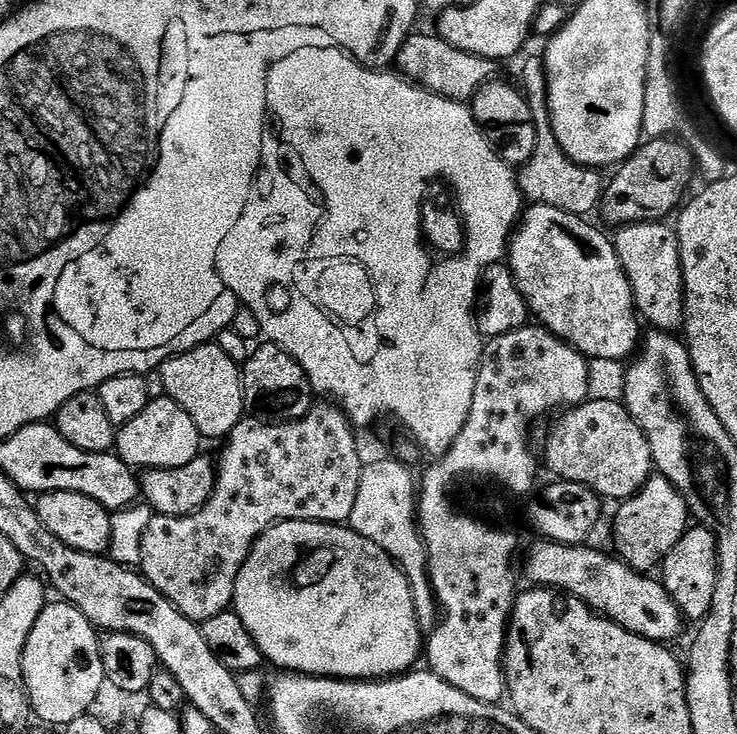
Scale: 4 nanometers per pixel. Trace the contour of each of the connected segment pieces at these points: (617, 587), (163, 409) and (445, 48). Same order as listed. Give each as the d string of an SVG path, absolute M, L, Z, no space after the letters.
M536 543L540 544L534 545L524 560L524 572L532 579L533 585L559 590L568 596L576 596L583 604L587 604L593 612L607 616L615 624L620 624L626 630L630 630L647 640L672 642L668 640L674 639L683 630L684 624L686 625L680 607L673 602L659 579L651 580L653 578L651 575L635 572L615 555L609 554L607 556L606 553L599 552L596 548L588 548L589 546L584 544Z
M163 398L149 400L146 410L142 410L134 422L119 425L114 452L133 470L177 468L194 462L194 458L201 455L200 444L202 437L190 414L186 414L186 410L182 410L182 406L172 400Z
M435 34L416 35L409 35L408 39L405 40L394 64L399 75L414 84L419 84L426 91L438 94L447 100L468 102L471 101L473 94L478 89L486 86L491 80L497 79L497 61L487 60L474 54L466 54L462 50L450 46L441 36Z

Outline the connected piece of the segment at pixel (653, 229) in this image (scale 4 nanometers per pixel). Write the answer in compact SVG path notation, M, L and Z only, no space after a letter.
M645 222L643 224L626 224L614 232L616 253L622 262L622 270L632 287L632 297L636 303L637 313L652 323L653 329L661 332L675 333L684 322L684 275L680 265L680 243L676 237L675 227L664 222Z

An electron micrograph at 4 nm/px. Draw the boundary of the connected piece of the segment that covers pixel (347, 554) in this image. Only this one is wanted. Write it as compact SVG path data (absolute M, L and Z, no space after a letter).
M283 520L268 528L256 539L252 553L240 567L236 583L234 610L242 618L246 630L254 638L258 650L270 665L277 664L288 674L302 676L327 676L329 680L382 680L407 673L416 659L422 656L422 633L415 616L414 598L402 568L386 553L360 533L344 524L319 524L316 520Z

